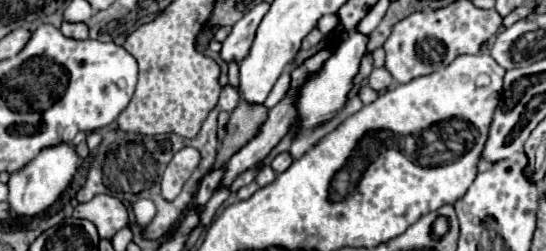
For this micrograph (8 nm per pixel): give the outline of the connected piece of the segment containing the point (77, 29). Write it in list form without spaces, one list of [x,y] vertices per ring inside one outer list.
[[[62,22],[62,34],[68,38],[76,38],[76,40],[86,40],[88,38],[88,26],[84,22]]]

